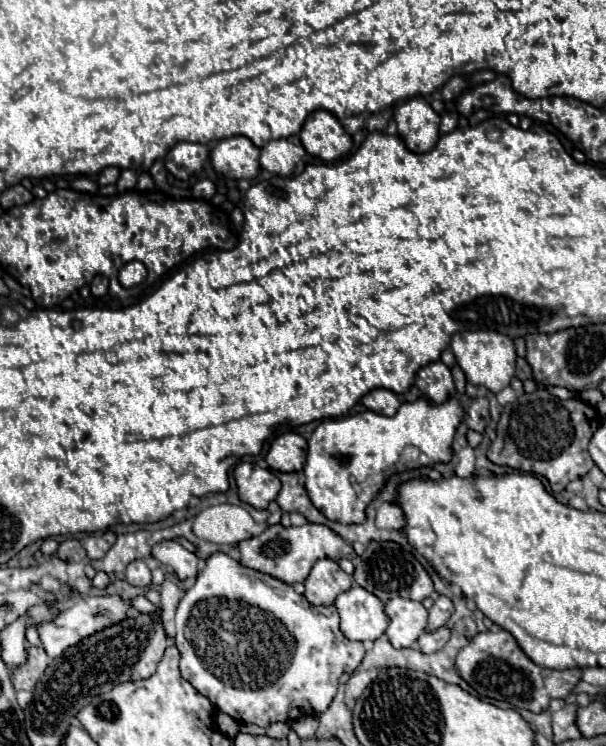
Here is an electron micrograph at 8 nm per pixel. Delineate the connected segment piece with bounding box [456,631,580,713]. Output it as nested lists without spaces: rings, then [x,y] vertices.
[[[508,631],[478,633],[464,649],[460,649],[456,657],[456,669],[466,683],[470,683],[472,679],[472,689],[480,697],[508,701],[510,705],[528,709],[532,713],[546,711],[552,699],[564,699],[580,681],[580,669],[556,671],[532,663]]]

